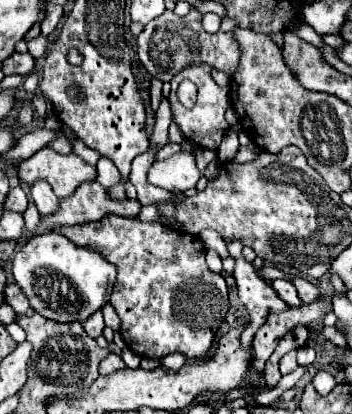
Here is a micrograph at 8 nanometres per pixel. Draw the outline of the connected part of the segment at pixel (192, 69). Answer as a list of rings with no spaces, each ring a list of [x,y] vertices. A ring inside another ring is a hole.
[[[192,64],[192,66],[184,68],[180,74],[176,74],[176,76],[172,78],[170,104],[172,104],[172,112],[174,112],[174,122],[176,122],[176,126],[180,128],[180,132],[184,134],[184,138],[190,140],[190,142],[194,142],[194,144],[200,146],[200,148],[208,148],[208,150],[218,152],[220,142],[222,142],[222,138],[224,138],[224,132],[228,130],[228,122],[226,122],[224,114],[226,114],[226,110],[228,110],[228,106],[230,106],[230,92],[228,92],[228,88],[220,88],[220,86],[214,82],[212,70],[214,70],[214,68],[208,66],[208,64]],[[184,78],[192,80],[192,82],[198,86],[198,100],[196,100],[194,108],[190,108],[190,110],[186,110],[184,106],[180,106],[180,102],[178,102],[178,98],[176,98],[176,88],[178,88],[178,84],[180,84]]]

